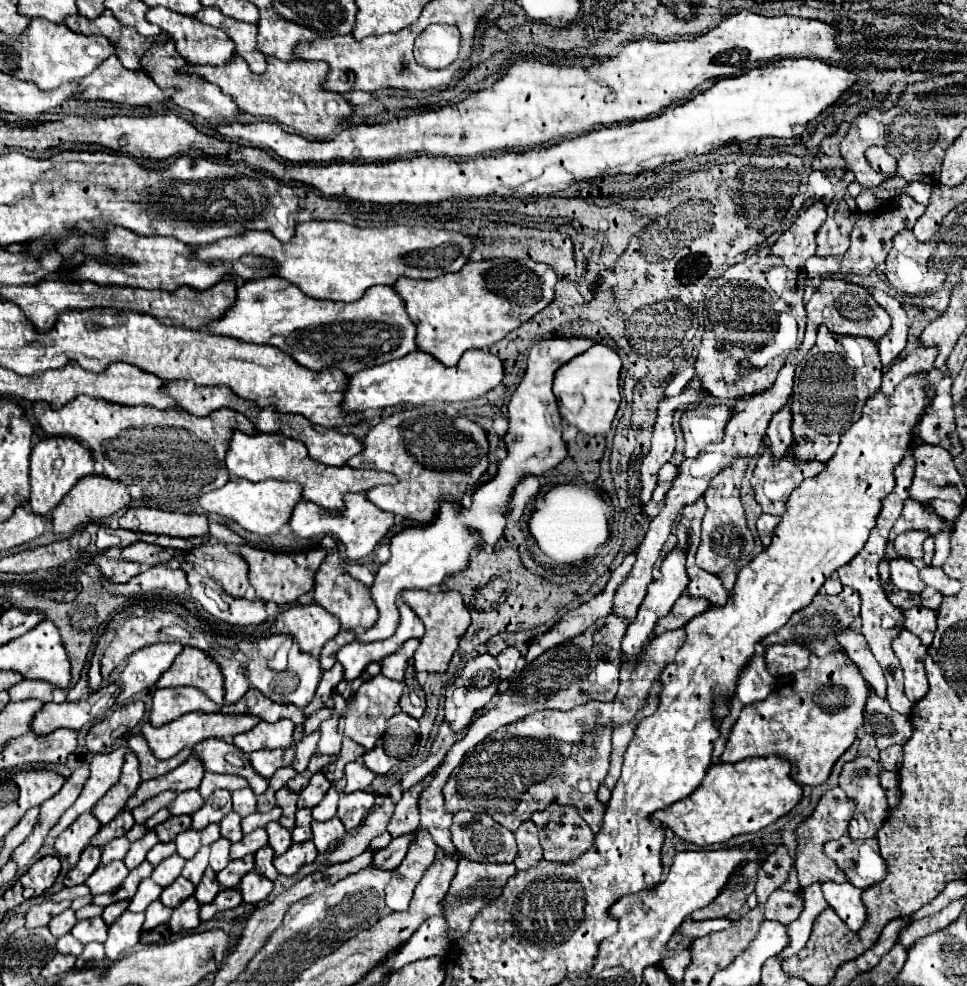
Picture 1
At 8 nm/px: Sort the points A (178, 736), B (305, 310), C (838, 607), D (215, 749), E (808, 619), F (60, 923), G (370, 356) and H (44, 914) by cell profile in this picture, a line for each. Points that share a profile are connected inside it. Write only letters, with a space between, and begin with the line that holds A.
A
B G
C E
D
F
H

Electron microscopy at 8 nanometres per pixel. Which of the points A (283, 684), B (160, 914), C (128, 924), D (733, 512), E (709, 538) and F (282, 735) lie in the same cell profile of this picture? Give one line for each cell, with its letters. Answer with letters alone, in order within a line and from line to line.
A
B
C
D E
F

